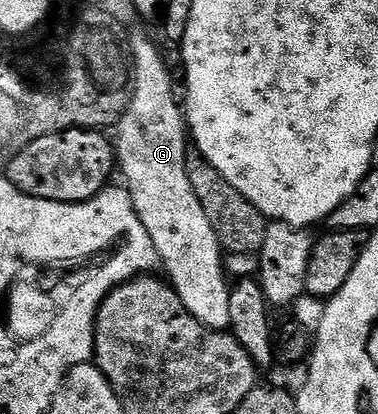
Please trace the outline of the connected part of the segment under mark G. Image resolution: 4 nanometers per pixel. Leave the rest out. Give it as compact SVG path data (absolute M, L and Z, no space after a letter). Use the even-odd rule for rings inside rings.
M136 34L132 42L130 38L130 61L134 71L134 85L130 90L132 99L119 115L116 138L114 134L119 173L124 173L123 181L133 198L134 208L142 224L146 224L146 232L150 232L150 240L154 240L162 268L168 272L170 284L178 292L182 304L186 304L188 311L203 326L227 331L230 327L230 282L227 282L226 262L223 257L220 259L221 244L214 236L214 228L210 228L210 220L206 220L206 212L202 212L202 204L198 204L198 196L194 196L194 188L190 184L190 135L177 91L176 94L172 91L172 78L168 75L168 66L159 48L146 35Z

